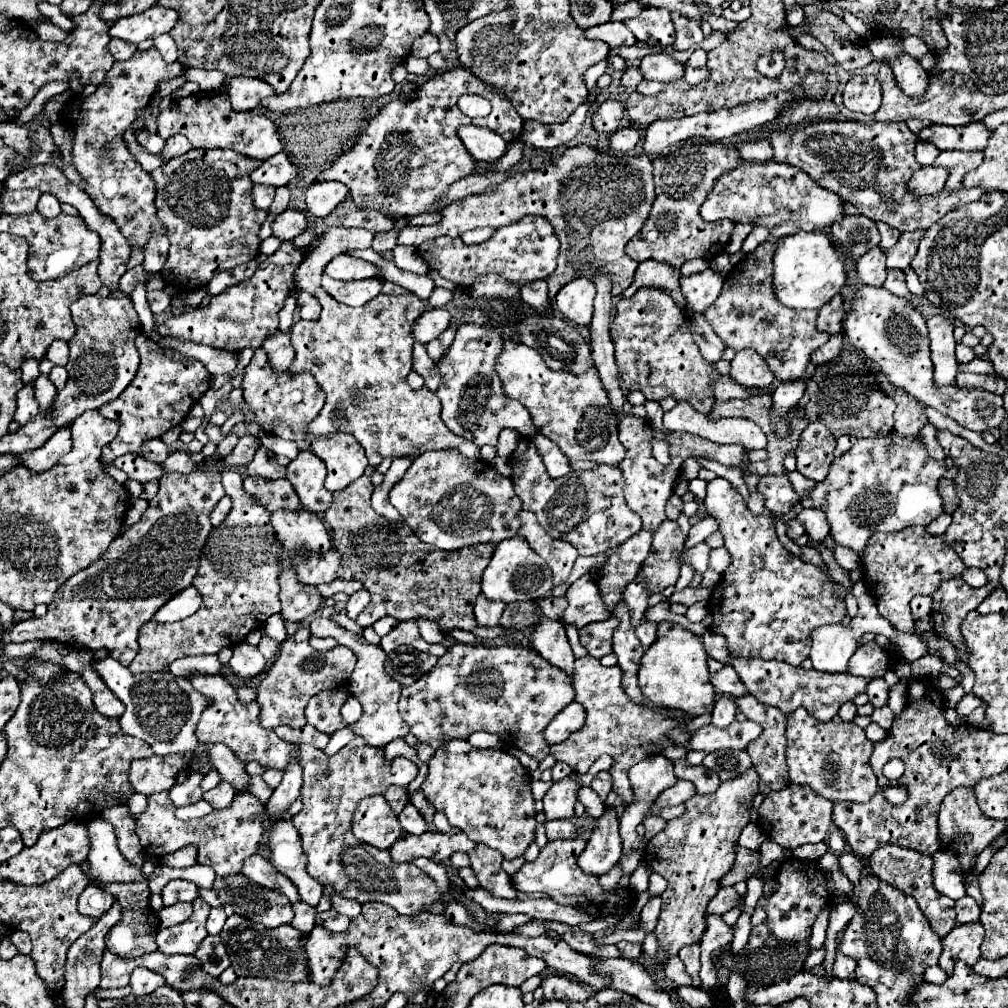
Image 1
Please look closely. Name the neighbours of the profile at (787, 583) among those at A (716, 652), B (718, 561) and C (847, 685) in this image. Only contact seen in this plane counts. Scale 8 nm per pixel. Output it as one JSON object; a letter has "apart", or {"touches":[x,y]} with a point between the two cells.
{"A":{"touches":[724,638]},"B":{"touches":[729,558]},"C":{"touches":[766,659]}}

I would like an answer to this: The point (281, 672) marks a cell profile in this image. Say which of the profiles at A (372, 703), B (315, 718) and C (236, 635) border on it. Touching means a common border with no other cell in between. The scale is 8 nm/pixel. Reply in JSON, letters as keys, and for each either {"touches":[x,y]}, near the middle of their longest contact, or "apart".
{"A":{"touches":[354,656]},"B":{"touches":[313,696]},"C":"apart"}

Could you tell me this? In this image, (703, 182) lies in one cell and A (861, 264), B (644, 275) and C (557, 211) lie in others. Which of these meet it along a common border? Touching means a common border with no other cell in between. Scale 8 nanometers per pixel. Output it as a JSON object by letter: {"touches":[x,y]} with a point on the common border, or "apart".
{"A":"apart","B":{"touches":[660,262]},"C":{"touches":[646,219]}}

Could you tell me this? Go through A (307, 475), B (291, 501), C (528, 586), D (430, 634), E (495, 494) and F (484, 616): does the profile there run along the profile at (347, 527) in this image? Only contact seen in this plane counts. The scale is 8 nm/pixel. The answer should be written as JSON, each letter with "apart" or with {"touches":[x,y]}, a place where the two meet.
{"A":{"touches":[329,504]},"B":"apart","C":{"touches":[485,568]},"D":{"touches":[431,620]},"E":{"touches":[441,548]},"F":{"touches":[475,618]}}

